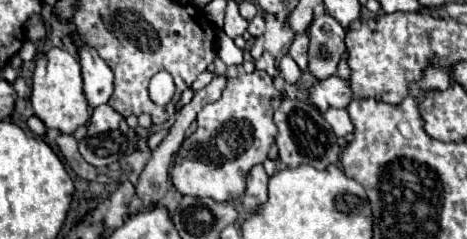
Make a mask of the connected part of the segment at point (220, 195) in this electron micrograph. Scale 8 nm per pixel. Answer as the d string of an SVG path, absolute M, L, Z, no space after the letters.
M255 70L251 74L229 78L223 96L217 102L205 106L197 114L197 130L183 140L175 156L173 170L171 170L171 180L175 188L183 196L213 198L215 202L237 200L245 192L245 176L247 176L245 170L251 170L251 166L257 164L257 156L259 156L259 162L265 162L269 154L269 146L277 136L277 128L273 126L273 110L277 108L277 102L281 102L281 92L275 88L267 72Z

